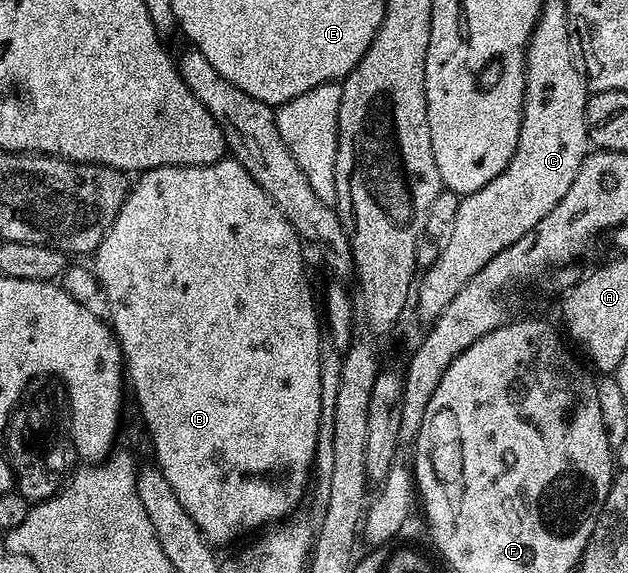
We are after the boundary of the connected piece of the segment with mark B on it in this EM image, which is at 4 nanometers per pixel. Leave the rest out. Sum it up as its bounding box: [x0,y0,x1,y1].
[93,158,323,546]

